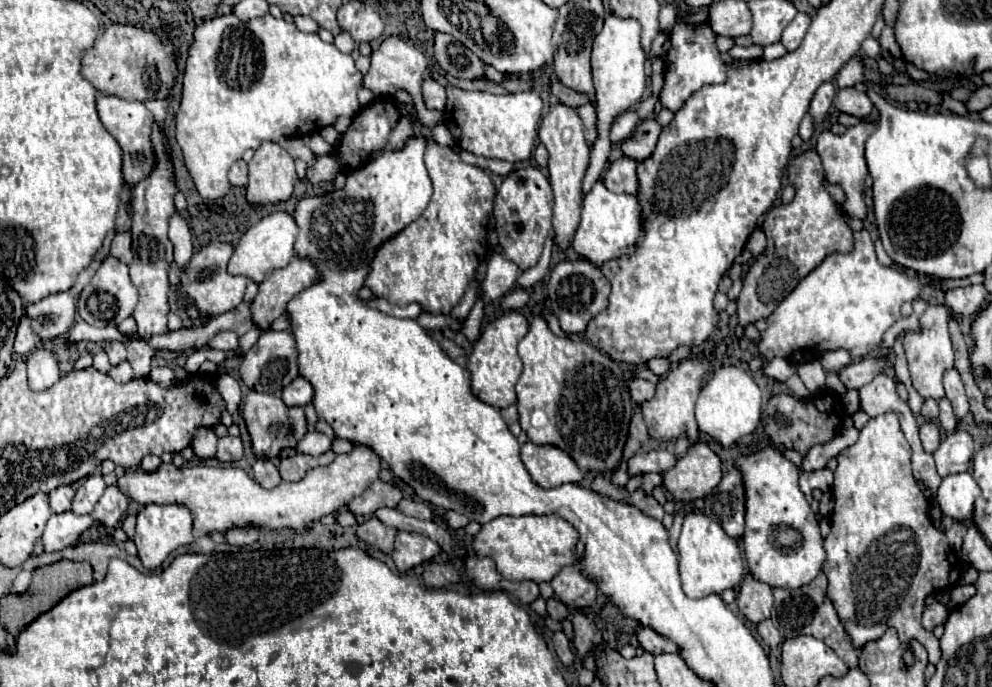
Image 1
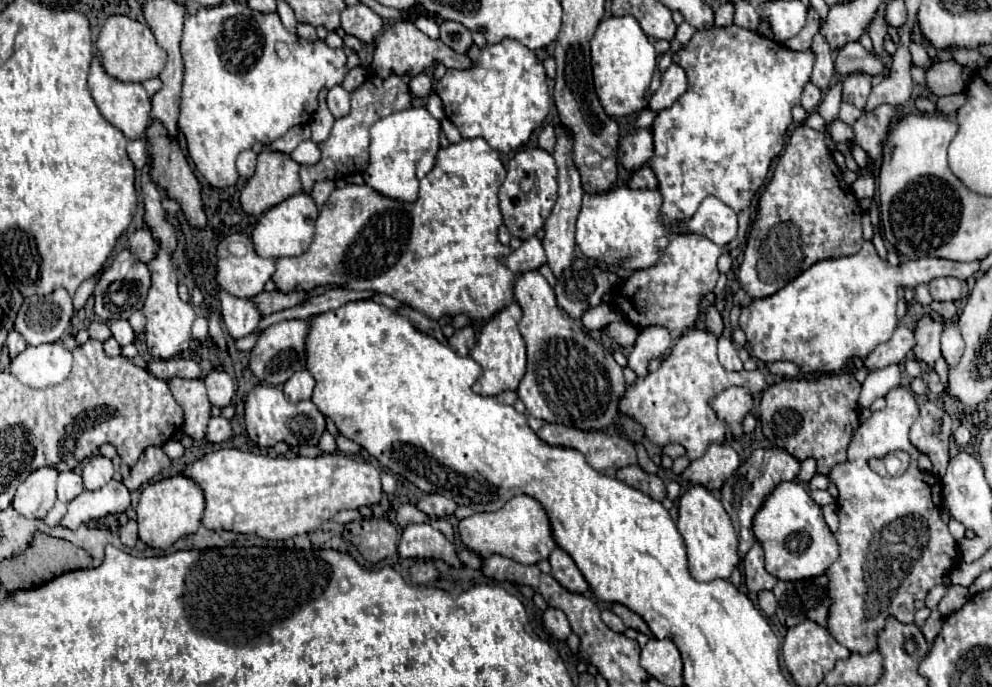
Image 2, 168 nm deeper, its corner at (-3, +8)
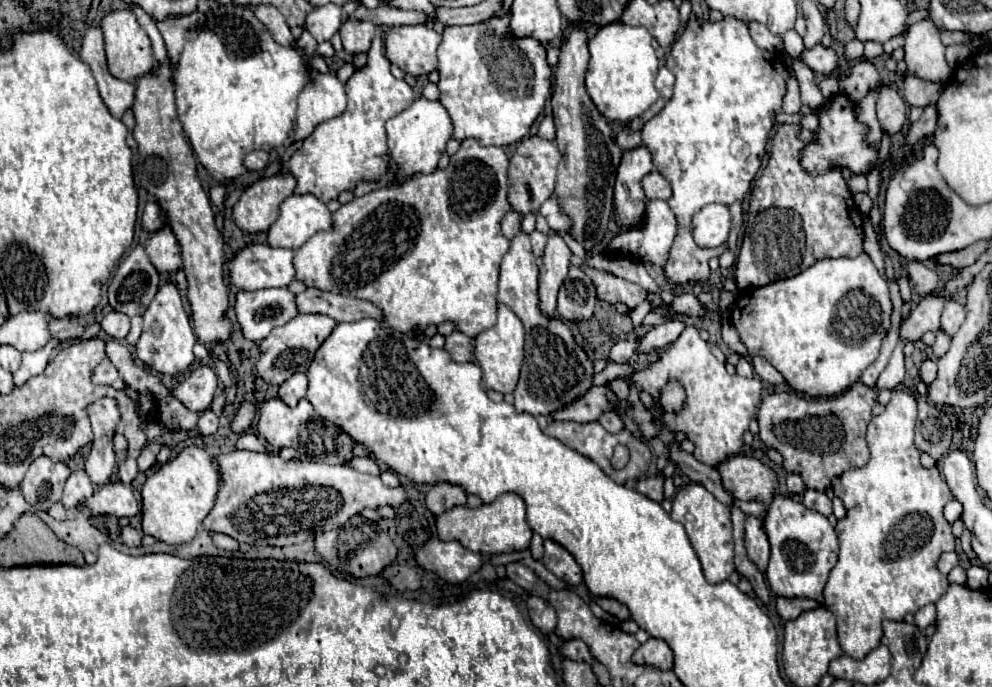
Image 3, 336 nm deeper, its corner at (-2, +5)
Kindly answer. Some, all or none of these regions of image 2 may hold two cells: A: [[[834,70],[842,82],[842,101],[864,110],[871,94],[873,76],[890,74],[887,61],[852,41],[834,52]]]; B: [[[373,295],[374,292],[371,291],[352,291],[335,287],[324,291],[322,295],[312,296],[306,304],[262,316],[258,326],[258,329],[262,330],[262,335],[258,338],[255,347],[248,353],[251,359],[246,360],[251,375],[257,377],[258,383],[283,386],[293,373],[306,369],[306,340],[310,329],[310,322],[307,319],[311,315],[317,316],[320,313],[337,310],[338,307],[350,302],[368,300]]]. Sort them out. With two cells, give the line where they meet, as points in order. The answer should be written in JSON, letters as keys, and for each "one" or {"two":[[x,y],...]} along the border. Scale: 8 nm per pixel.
{"A":{"two":[[872,76],[866,72],[851,72],[841,79]]},"B":{"two":[[306,320],[303,318],[287,318],[275,322],[262,330]]}}

